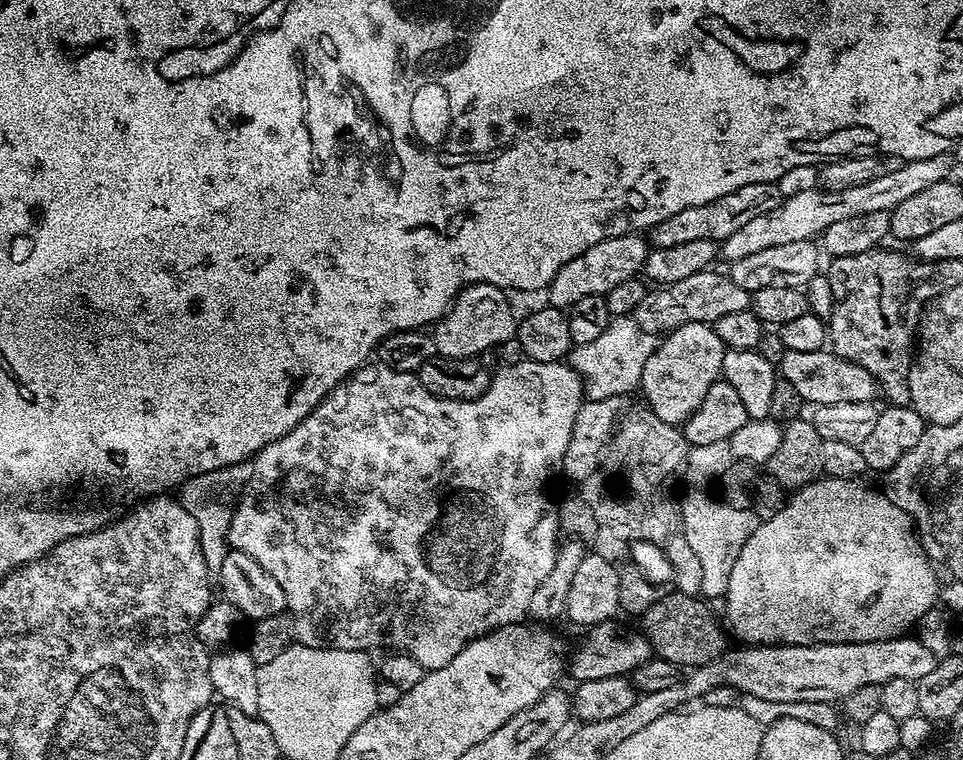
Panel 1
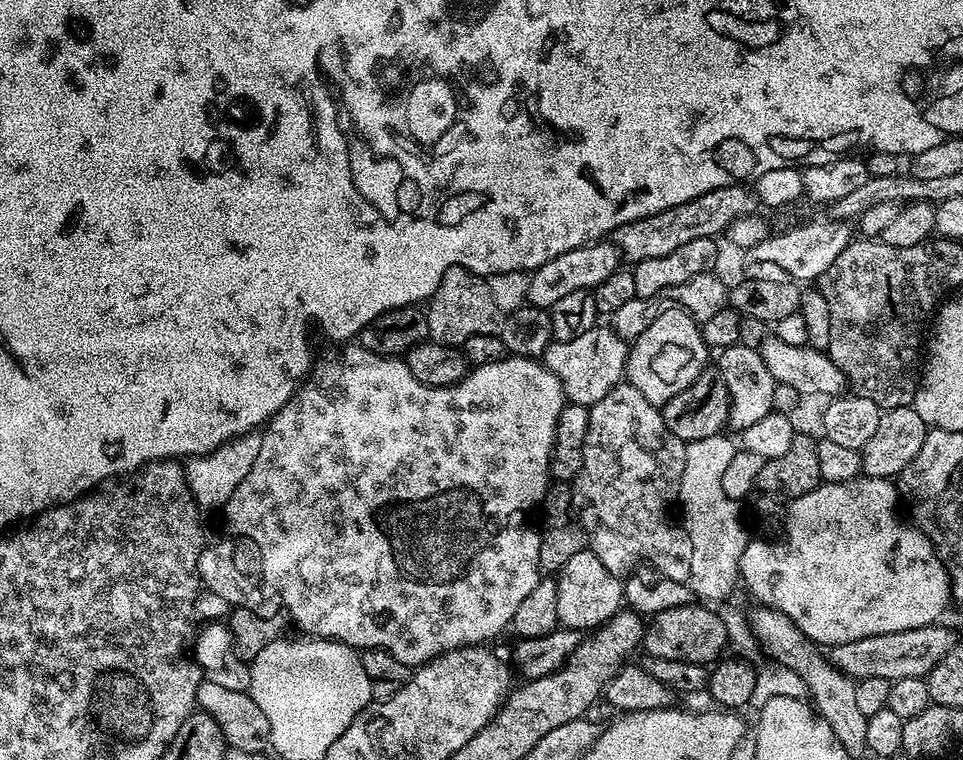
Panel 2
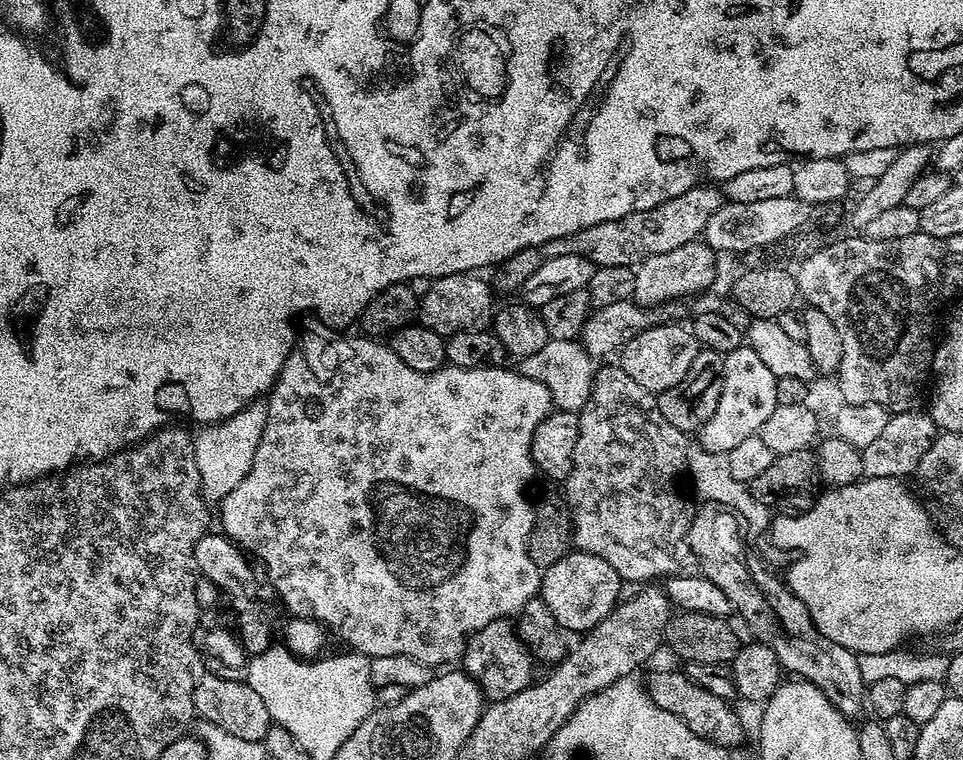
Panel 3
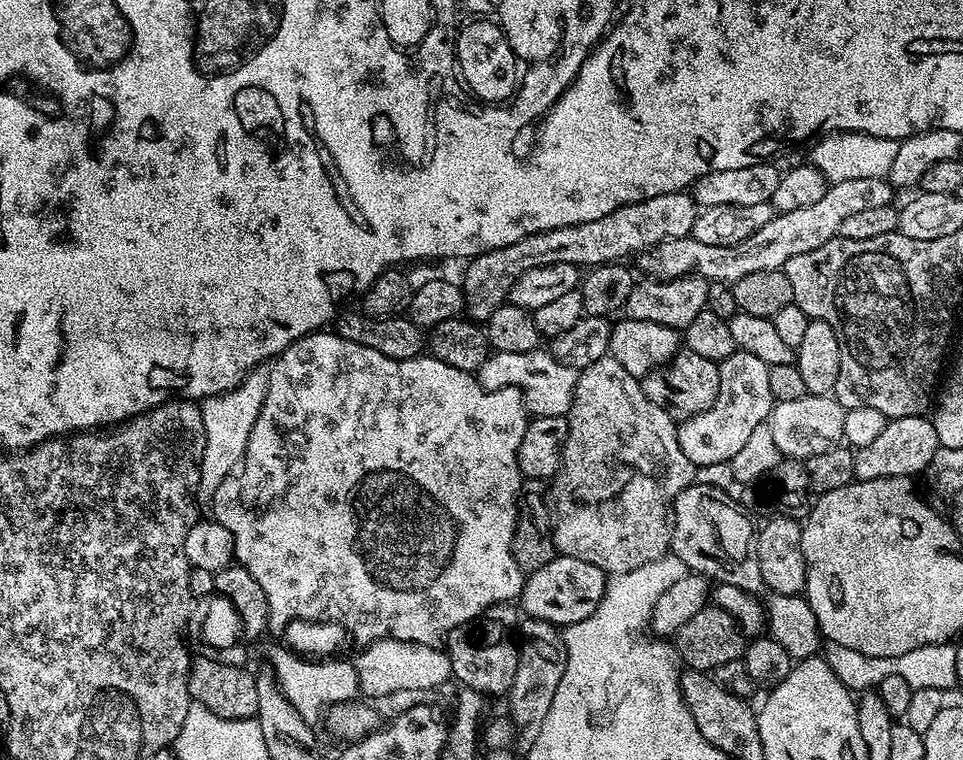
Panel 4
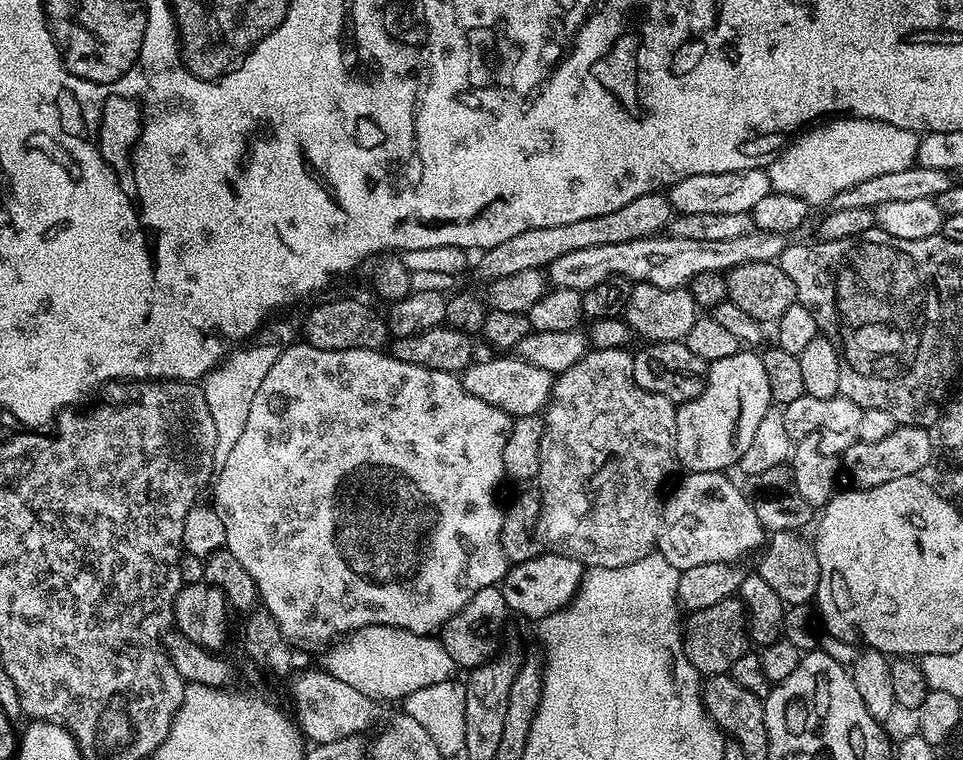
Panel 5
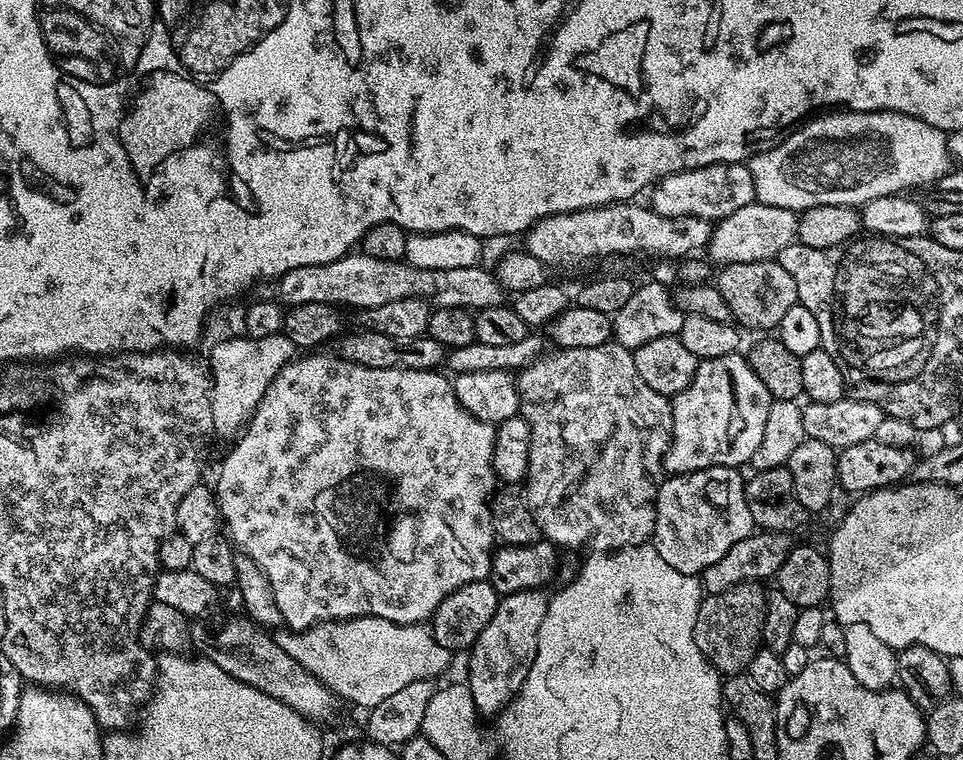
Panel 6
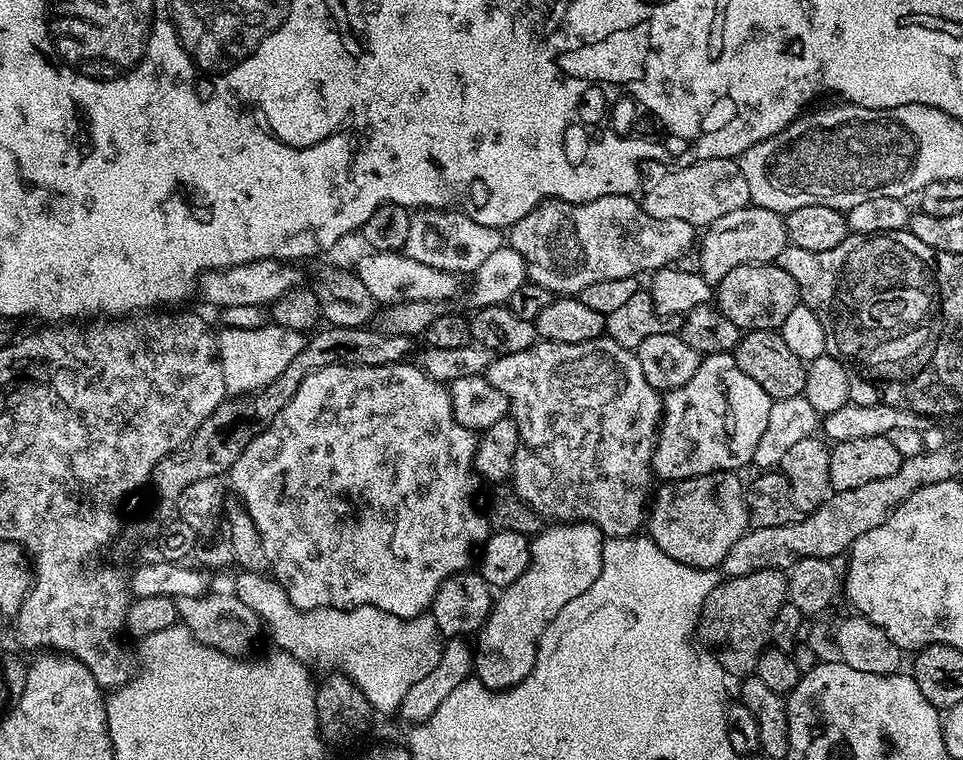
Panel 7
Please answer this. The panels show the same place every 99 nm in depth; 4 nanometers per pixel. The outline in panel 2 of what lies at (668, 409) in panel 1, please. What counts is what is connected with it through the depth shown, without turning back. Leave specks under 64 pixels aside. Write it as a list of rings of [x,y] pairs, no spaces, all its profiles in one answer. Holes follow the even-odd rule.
[[[666,310],[642,330],[637,340],[631,341],[626,380],[640,391],[646,402],[662,406],[696,381],[697,374],[709,363],[708,355],[710,349],[704,343],[701,325],[682,310]]]

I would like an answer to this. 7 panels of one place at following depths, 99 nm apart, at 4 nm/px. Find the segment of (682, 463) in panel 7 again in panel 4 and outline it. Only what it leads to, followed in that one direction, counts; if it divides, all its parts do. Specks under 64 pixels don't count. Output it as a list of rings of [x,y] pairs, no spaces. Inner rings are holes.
[[[738,350],[730,354],[730,358],[719,361],[719,366],[720,385],[714,406],[694,418],[679,421],[676,430],[682,454],[686,454],[686,458],[697,469],[729,463],[748,441],[754,428],[765,423],[772,413],[774,401],[770,394],[770,366],[762,362],[762,358],[754,358],[754,354]]]

